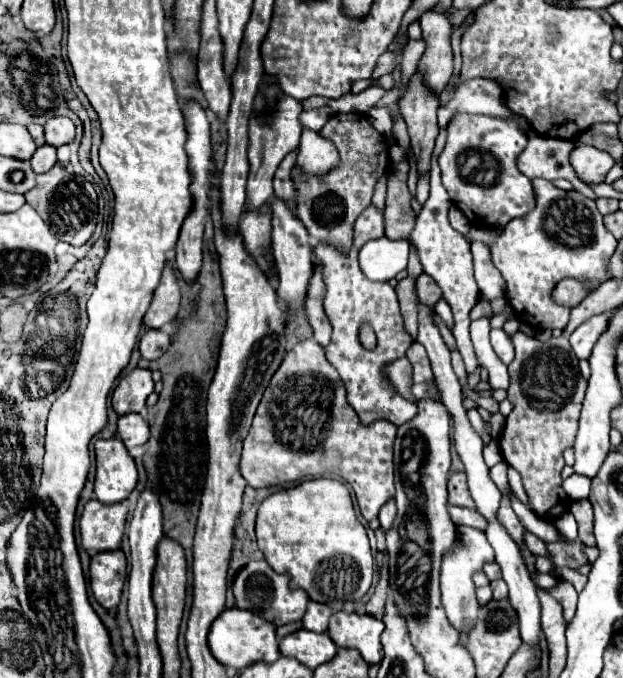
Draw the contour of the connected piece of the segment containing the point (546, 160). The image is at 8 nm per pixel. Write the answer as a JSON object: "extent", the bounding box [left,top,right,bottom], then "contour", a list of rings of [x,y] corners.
{"extent":[518,136,580,184],"contour":[[[546,136],[532,138],[526,146],[526,150],[518,156],[518,168],[530,180],[566,178],[572,184],[578,184],[580,180],[568,162],[572,148],[574,148],[574,144],[566,142],[566,140],[546,138]]]}

